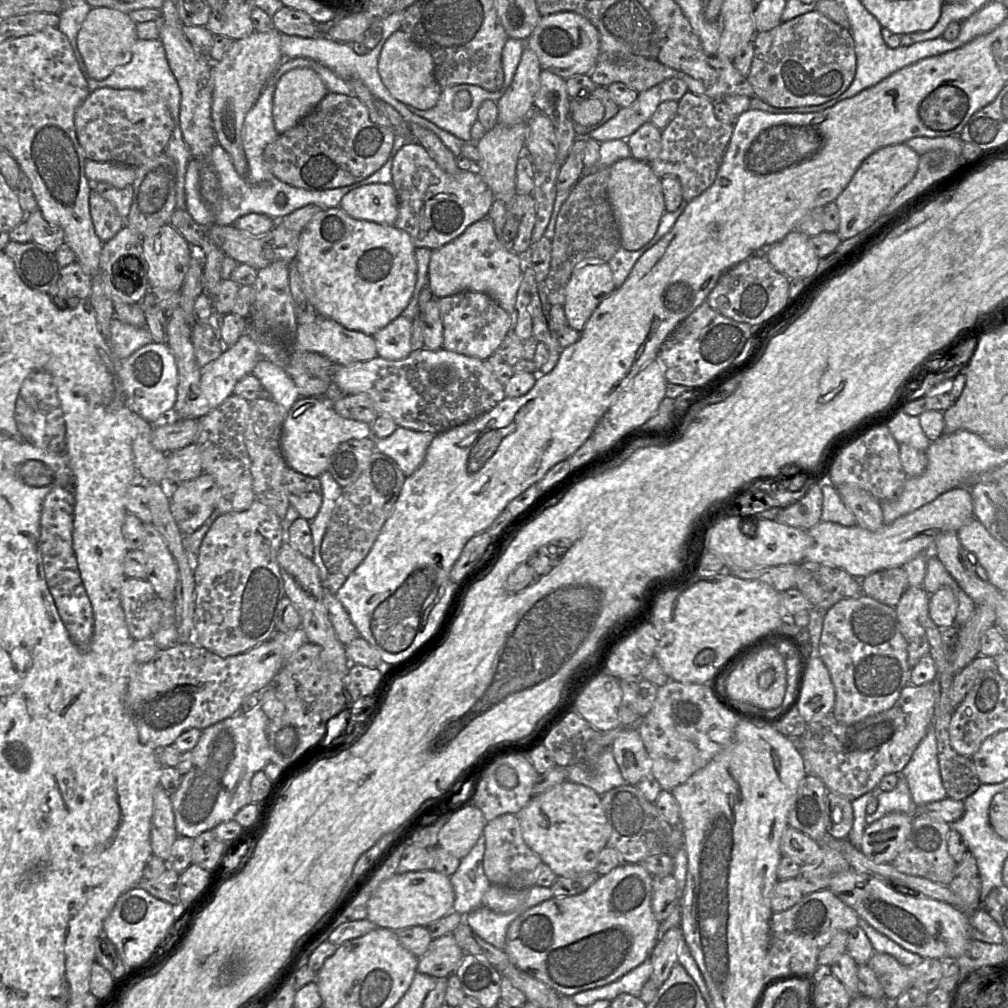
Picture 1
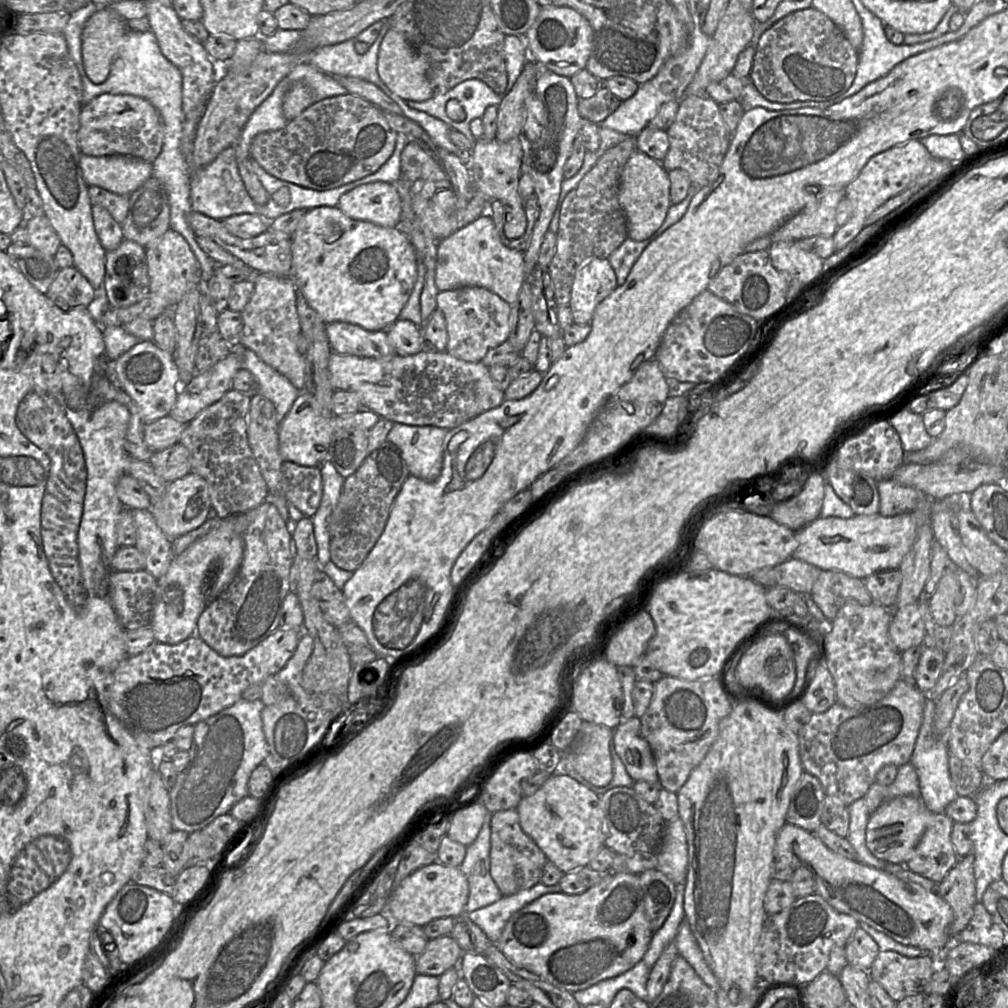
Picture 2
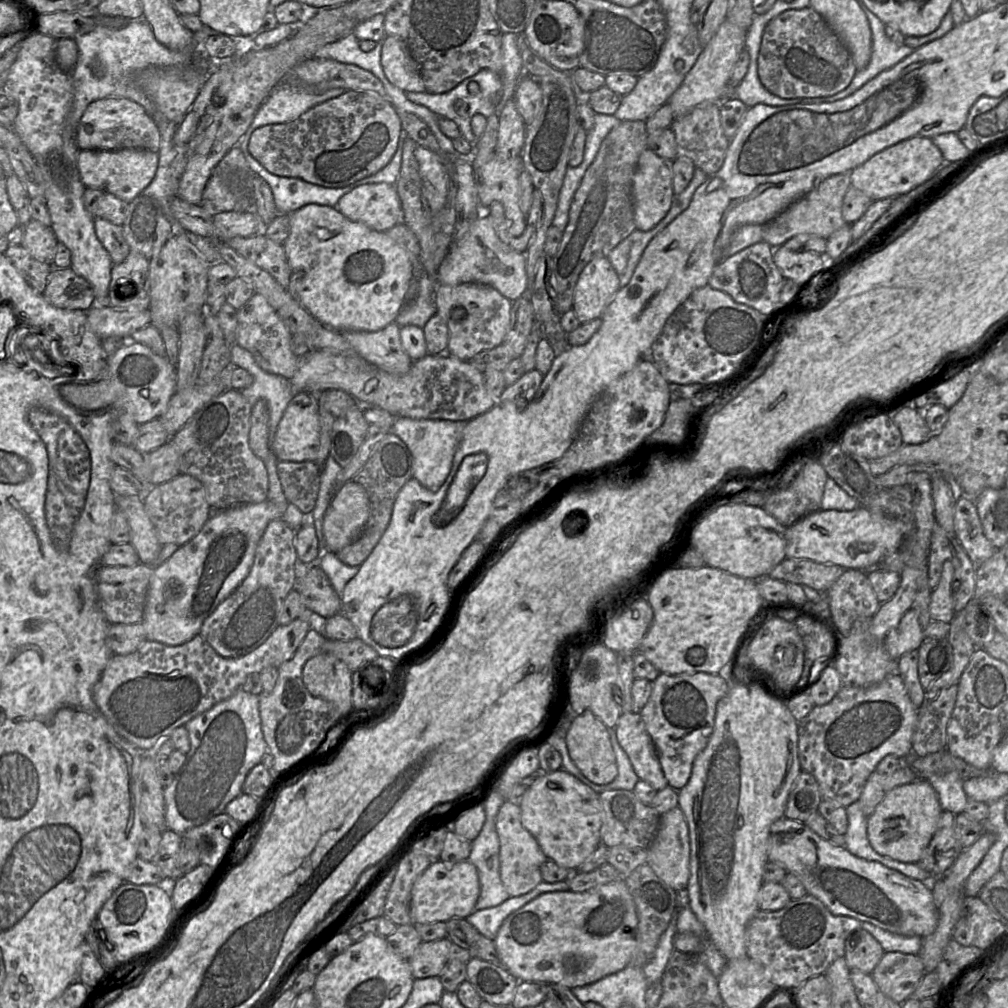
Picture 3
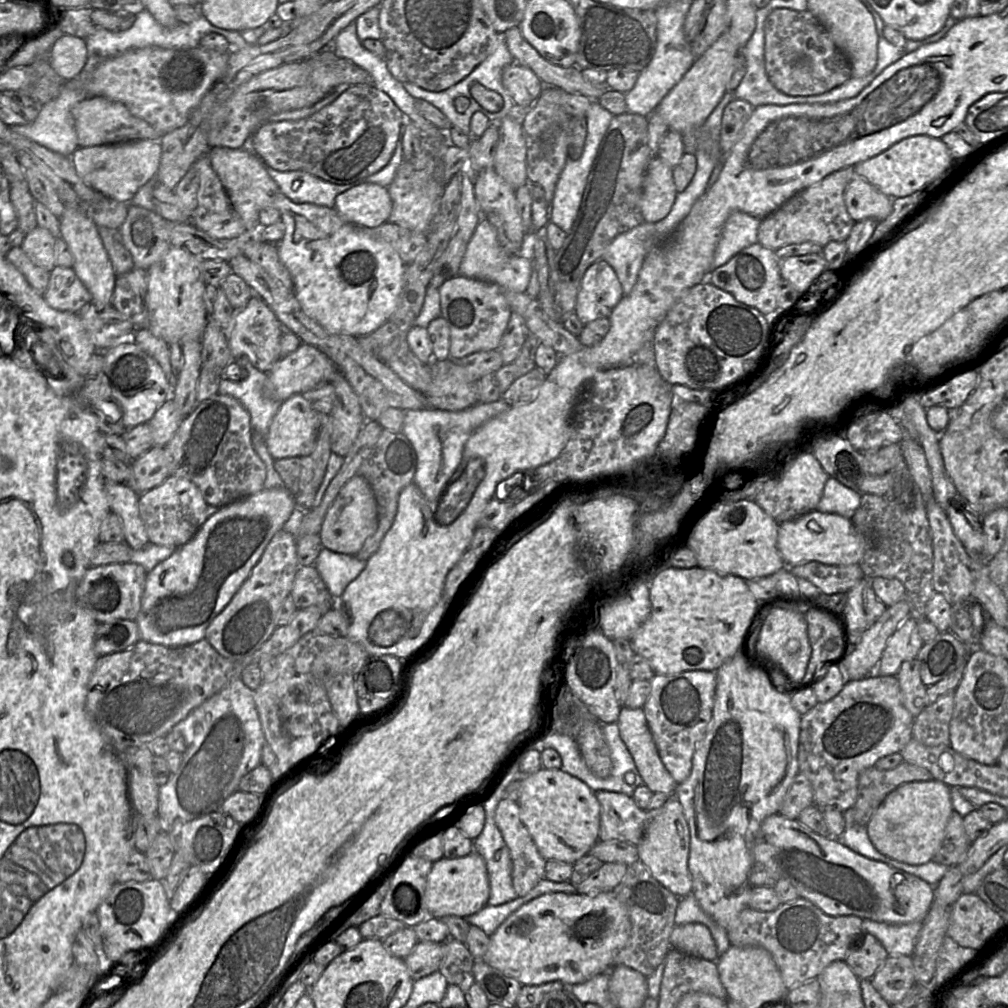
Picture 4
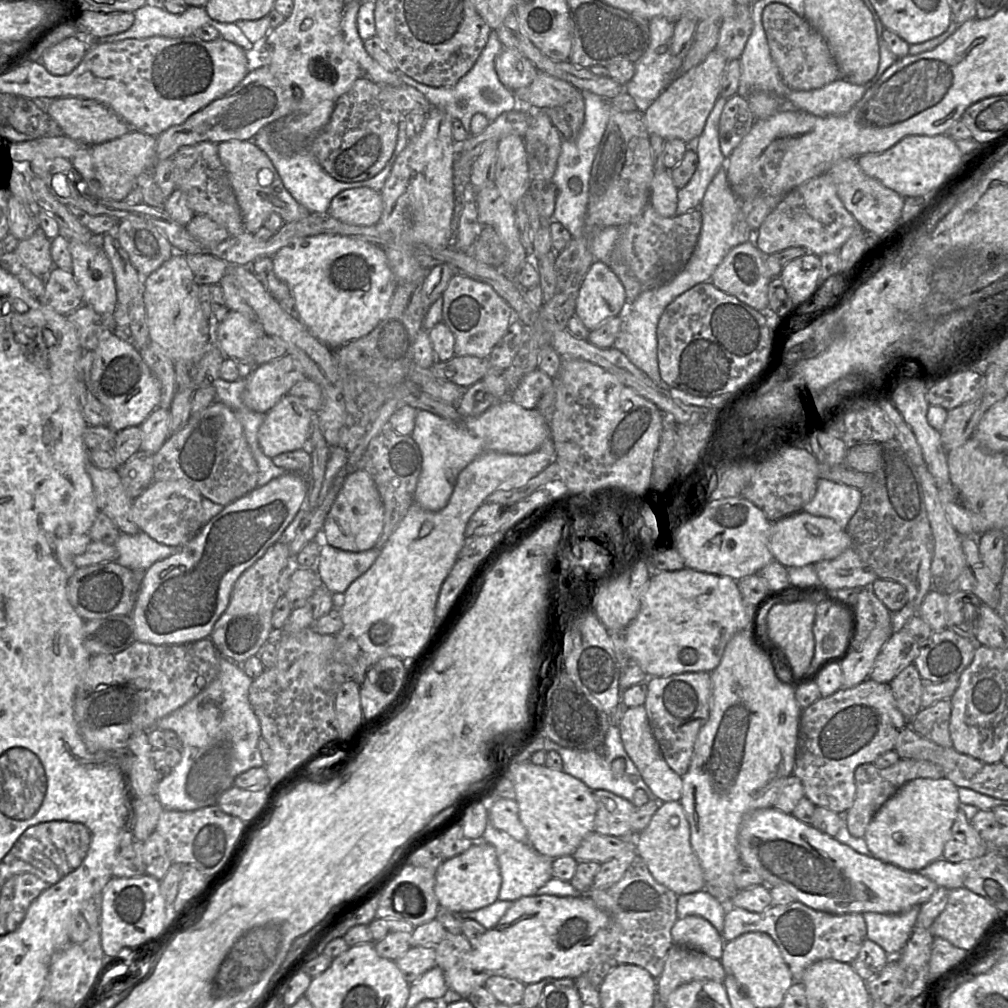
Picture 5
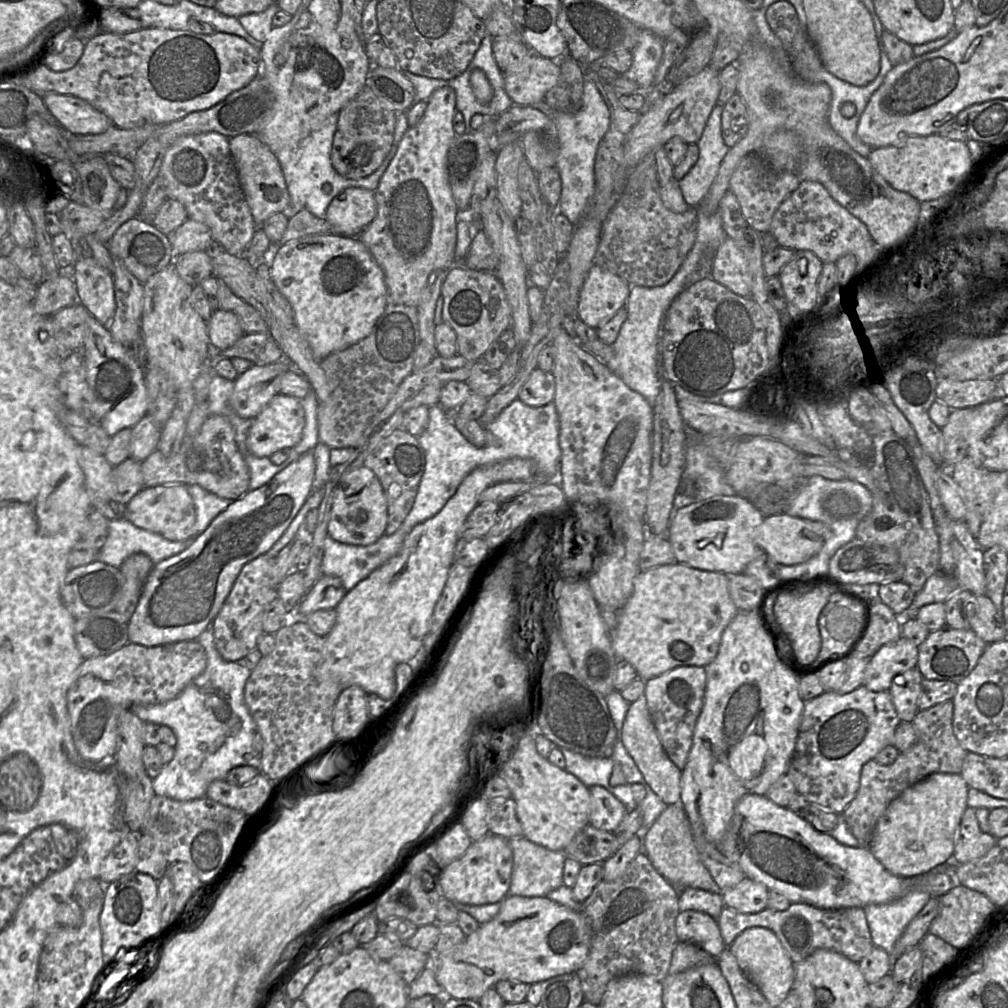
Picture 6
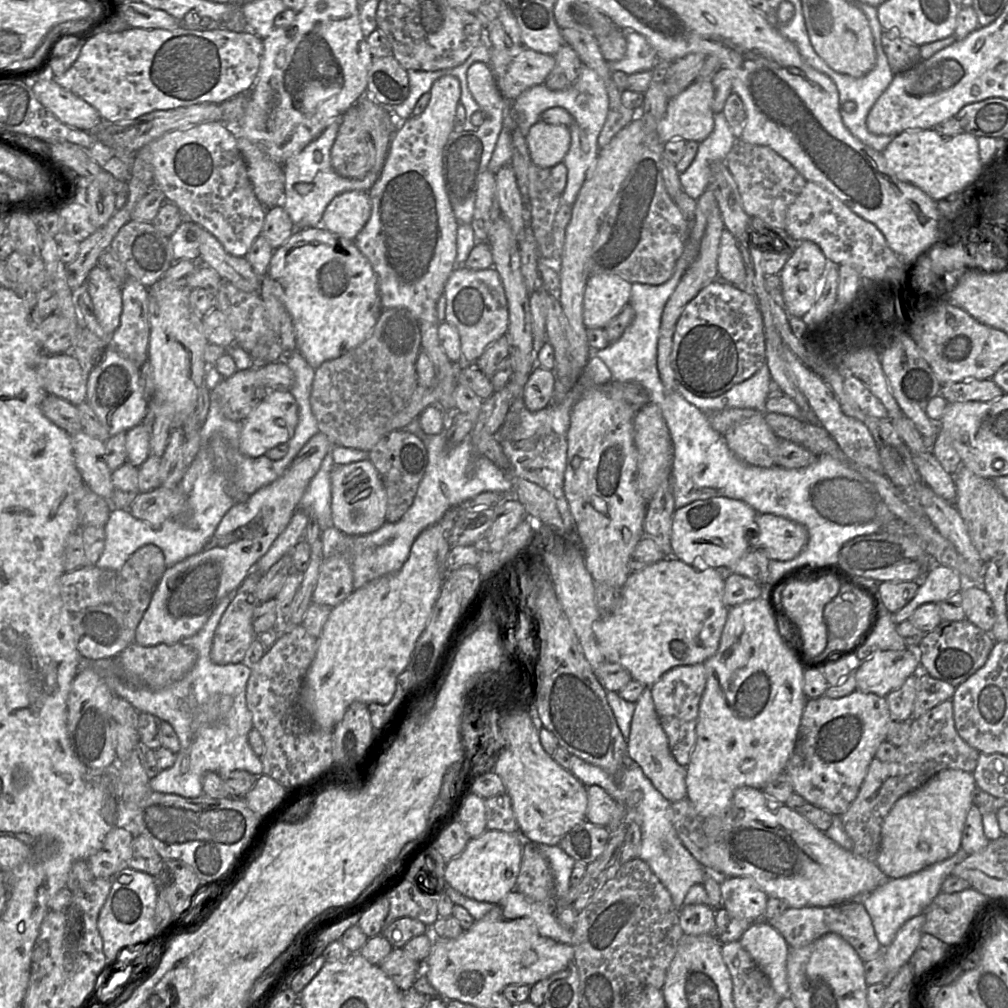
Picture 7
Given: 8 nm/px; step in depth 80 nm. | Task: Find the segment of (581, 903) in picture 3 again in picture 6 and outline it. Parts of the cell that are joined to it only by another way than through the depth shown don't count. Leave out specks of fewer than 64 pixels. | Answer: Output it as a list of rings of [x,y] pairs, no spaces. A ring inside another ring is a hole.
[[[507,895],[501,902],[501,908],[498,914],[488,921],[481,924],[479,928],[472,934],[466,936],[465,940],[459,945],[450,949],[449,952],[443,952],[440,955],[436,955],[435,948],[431,954],[431,964],[435,968],[435,978],[438,984],[443,988],[444,992],[452,998],[456,999],[471,999],[478,1001],[483,994],[490,988],[494,988],[495,984],[501,980],[511,980],[527,985],[532,985],[541,981],[545,981],[551,977],[577,972],[586,961],[590,951],[590,937],[588,934],[588,926],[582,913],[575,912],[572,909],[560,905],[548,897],[524,897]]]

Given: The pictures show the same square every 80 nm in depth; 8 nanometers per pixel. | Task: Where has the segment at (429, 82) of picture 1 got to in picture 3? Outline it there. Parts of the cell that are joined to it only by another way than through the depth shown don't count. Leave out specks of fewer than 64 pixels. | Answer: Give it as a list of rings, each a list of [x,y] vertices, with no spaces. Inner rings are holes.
[[[386,36],[381,51],[381,66],[391,84],[404,92],[425,92],[418,65],[403,41]]]

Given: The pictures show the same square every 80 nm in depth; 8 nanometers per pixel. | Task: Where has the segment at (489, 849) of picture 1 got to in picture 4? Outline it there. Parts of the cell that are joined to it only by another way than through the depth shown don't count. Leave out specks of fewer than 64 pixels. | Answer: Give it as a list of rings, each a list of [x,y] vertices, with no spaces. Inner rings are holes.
[[[502,799],[496,808],[495,822],[510,851],[513,887],[518,897],[523,897],[537,886],[541,880],[546,879],[545,865],[547,860],[541,856],[529,831],[522,823],[517,802],[509,799]]]

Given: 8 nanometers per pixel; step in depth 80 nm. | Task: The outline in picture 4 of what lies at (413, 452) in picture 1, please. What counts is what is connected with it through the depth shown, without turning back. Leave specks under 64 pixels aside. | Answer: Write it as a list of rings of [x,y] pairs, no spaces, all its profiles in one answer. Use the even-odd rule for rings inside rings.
[[[499,399],[491,403],[477,403],[462,411],[450,412],[436,409],[407,410],[404,416],[402,434],[415,448],[417,469],[414,483],[429,500],[434,500],[442,492],[459,466],[462,453],[470,435],[481,425],[507,411],[510,406]]]

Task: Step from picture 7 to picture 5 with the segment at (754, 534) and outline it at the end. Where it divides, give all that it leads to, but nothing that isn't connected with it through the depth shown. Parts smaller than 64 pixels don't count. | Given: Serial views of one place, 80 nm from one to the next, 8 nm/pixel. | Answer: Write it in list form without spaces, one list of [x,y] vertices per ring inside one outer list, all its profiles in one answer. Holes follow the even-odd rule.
[[[800,511],[783,517],[771,525],[770,550],[774,559],[786,568],[802,567],[823,560],[834,559],[850,547],[851,539],[846,529],[841,528],[836,521],[828,517],[815,516],[808,512]]]

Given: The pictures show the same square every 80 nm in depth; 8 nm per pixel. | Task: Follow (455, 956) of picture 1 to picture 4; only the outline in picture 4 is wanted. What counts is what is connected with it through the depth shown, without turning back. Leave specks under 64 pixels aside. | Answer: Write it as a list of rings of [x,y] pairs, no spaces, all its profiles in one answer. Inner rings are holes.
[[[418,941],[412,951],[403,959],[413,980],[438,971],[442,959],[442,943]]]

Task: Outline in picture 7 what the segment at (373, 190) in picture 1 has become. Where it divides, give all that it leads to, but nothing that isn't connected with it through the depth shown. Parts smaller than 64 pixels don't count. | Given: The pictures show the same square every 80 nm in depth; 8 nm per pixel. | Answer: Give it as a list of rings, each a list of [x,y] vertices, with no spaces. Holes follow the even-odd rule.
[[[347,191],[334,197],[326,207],[321,226],[329,232],[353,241],[371,214],[368,192]]]

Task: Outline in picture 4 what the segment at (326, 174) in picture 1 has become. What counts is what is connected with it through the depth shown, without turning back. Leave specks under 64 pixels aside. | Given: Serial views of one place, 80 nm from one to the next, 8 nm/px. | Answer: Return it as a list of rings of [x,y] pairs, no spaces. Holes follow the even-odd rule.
[[[358,84],[308,118],[263,123],[253,134],[253,146],[261,161],[274,170],[301,170],[346,185],[376,174],[389,163],[405,121],[386,93],[374,85]]]

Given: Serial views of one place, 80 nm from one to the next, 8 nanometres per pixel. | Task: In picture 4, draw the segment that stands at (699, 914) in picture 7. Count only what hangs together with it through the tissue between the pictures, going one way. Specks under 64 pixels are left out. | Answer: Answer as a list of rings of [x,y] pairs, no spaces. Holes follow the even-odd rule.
[[[701,923],[675,925],[670,936],[671,948],[710,961],[719,956],[709,928]]]

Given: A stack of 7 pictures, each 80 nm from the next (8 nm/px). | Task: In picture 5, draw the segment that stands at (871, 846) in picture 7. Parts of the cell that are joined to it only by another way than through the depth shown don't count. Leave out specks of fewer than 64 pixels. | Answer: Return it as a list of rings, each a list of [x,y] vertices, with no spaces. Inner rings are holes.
[[[942,699],[929,707],[920,709],[908,725],[915,732],[938,745],[953,747],[949,731],[951,711],[950,699]],[[900,758],[887,768],[879,768],[874,763],[864,763],[855,770],[856,795],[853,805],[847,811],[849,833],[857,838],[864,838],[866,828],[880,807],[893,796],[905,783],[916,778],[939,779],[944,777],[940,766],[926,761]]]

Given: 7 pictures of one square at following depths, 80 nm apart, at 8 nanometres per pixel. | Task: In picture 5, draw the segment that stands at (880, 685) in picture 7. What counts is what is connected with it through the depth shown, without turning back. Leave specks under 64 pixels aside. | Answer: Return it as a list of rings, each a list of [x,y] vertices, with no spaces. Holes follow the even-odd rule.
[[[905,630],[894,632],[878,654],[869,678],[879,683],[890,683],[918,656],[920,645]]]

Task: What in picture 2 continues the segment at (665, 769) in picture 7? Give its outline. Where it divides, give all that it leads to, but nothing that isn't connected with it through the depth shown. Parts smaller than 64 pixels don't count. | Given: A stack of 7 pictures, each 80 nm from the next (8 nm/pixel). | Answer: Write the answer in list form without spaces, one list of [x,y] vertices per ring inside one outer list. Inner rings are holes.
[[[634,716],[613,730],[613,744],[628,774],[634,781],[658,783],[653,752],[641,734],[641,720]]]

